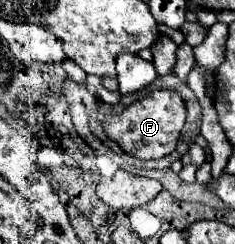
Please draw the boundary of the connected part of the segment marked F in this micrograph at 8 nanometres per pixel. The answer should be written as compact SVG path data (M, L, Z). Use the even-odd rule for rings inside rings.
M152 91L144 99L130 105L124 113L114 115L104 121L104 129L110 139L114 139L128 155L134 155L142 161L160 159L174 151L174 143L186 121L184 101L174 91Z

